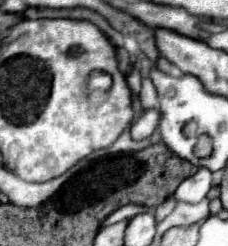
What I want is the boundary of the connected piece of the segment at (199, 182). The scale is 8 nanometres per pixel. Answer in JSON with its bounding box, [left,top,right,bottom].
[174,168,212,202]

